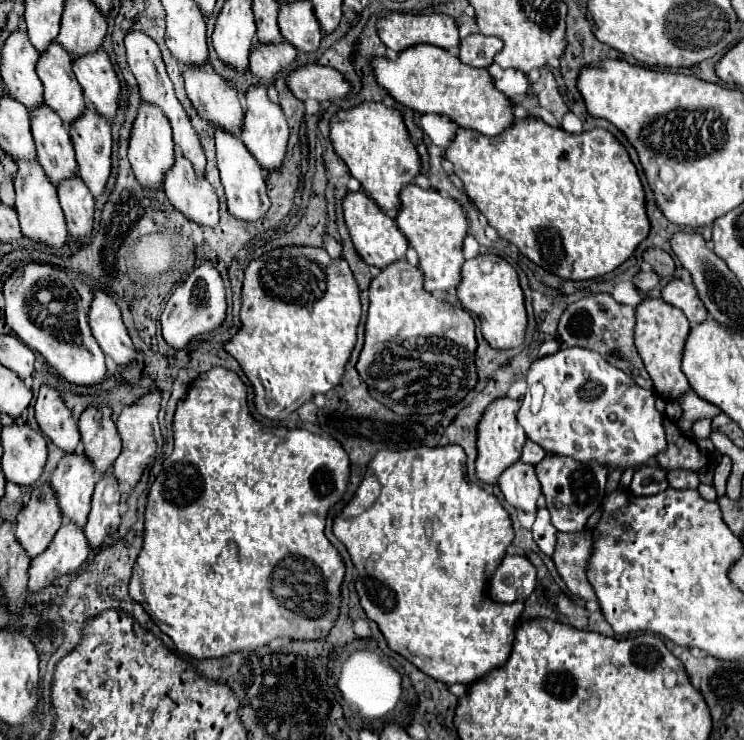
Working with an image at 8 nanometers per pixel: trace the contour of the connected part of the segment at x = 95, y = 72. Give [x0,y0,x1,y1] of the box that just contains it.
[74,50,120,120]

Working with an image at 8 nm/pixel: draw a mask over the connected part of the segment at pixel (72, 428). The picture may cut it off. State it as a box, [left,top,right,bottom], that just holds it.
[36,386,80,454]

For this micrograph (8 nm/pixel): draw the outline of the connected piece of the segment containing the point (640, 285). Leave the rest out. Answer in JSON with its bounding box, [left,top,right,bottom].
[634,266,660,294]

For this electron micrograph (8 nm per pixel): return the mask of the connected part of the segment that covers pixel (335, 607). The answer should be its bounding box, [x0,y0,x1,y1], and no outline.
[130,368,350,660]

